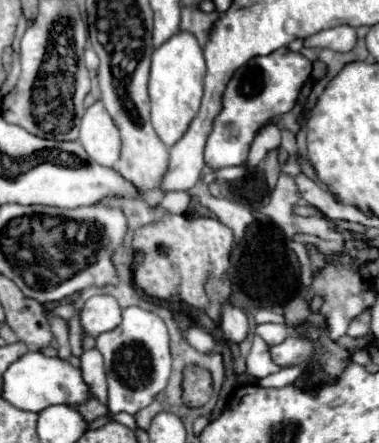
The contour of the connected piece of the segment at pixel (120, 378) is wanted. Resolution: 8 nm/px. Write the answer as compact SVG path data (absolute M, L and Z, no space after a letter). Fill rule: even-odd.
M141 307L123 309L123 321L109 333L95 339L95 347L105 359L107 387L109 387L109 413L125 411L135 415L147 407L159 391L165 389L171 373L171 353L169 353L169 335L165 323L151 311Z

